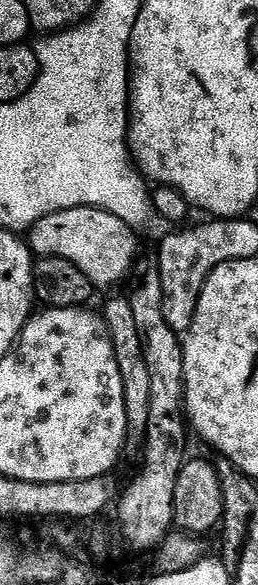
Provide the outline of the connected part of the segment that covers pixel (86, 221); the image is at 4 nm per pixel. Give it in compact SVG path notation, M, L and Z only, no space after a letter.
M69 209L54 213L43 221L35 223L29 230L28 248L35 258L59 257L68 259L94 286L118 285L130 273L134 265L134 256L138 253L138 241L135 230L107 209Z

